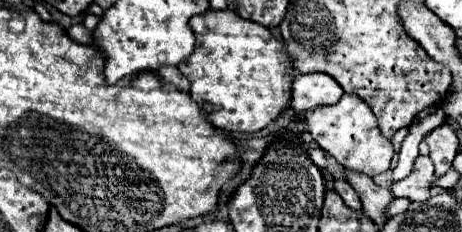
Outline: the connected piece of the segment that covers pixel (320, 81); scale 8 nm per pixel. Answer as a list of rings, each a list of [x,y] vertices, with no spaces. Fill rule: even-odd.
[[[308,73],[308,75],[296,75],[292,83],[292,101],[290,107],[302,121],[302,115],[306,111],[312,111],[320,105],[334,105],[344,95],[342,87],[336,85],[336,81],[324,73]]]

